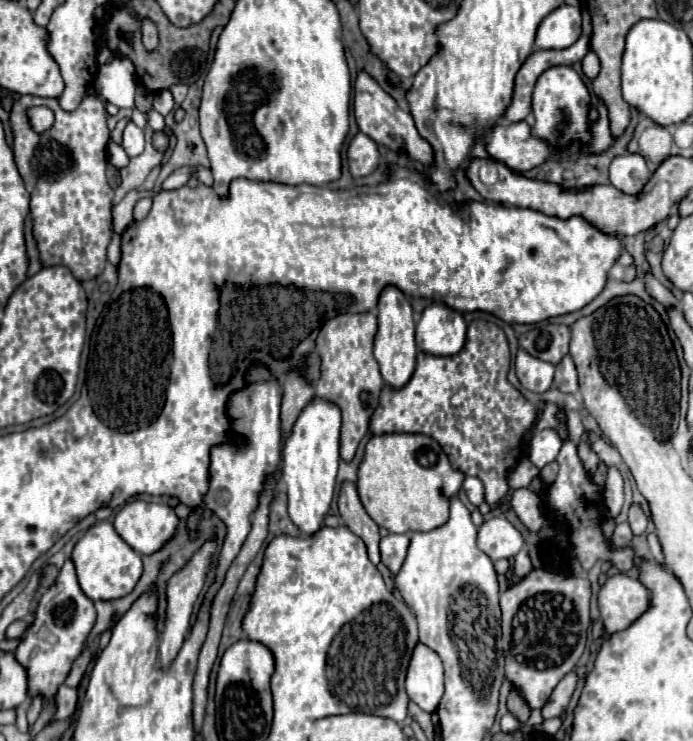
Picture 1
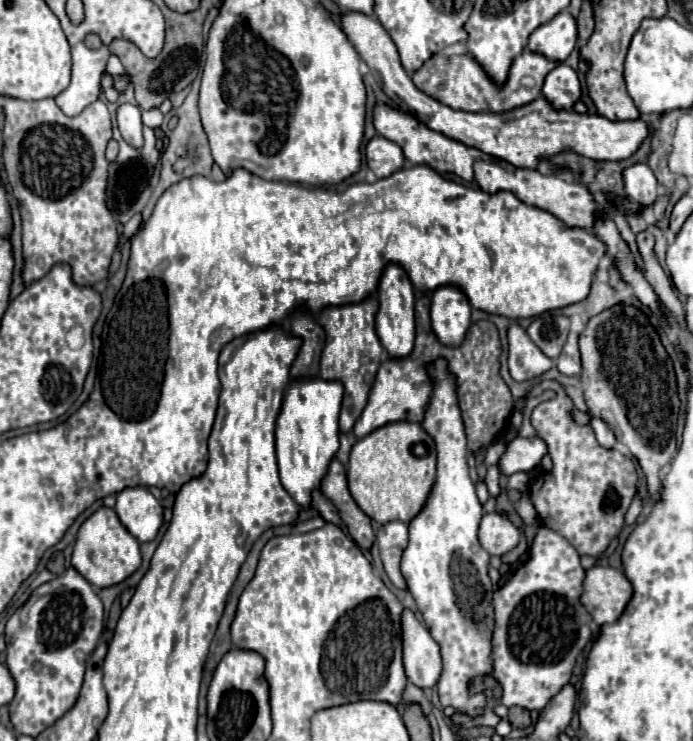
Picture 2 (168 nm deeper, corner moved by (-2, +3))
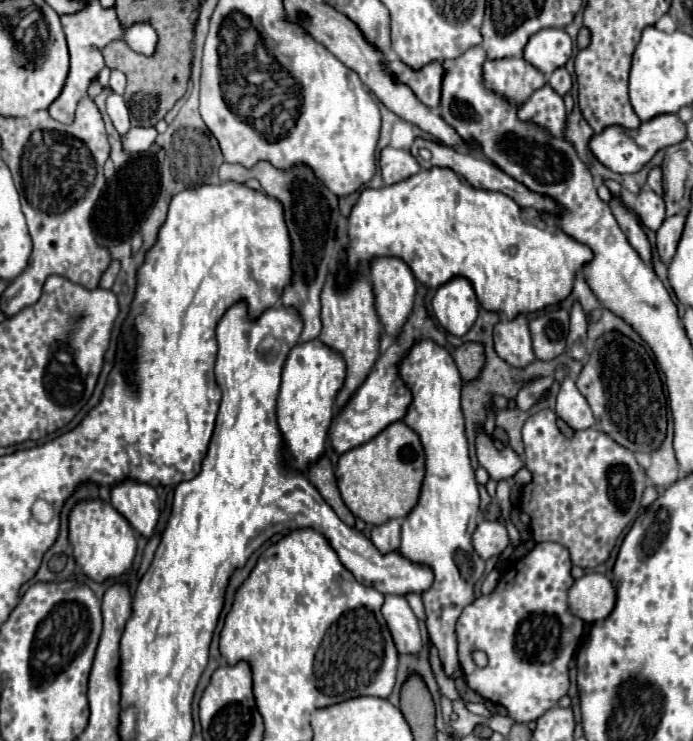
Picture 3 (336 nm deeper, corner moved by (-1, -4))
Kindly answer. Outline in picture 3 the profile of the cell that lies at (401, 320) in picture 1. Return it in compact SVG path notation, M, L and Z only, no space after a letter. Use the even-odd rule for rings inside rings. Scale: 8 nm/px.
M373 257L369 263L369 277L373 283L373 293L375 293L375 307L377 315L383 323L383 329L387 335L395 335L403 323L407 321L411 309L413 309L415 298L415 275L409 269L409 265L403 259L397 257Z

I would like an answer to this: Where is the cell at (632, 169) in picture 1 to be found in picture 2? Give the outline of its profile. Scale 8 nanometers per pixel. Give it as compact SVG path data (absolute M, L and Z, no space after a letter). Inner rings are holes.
M638 162L638 164L624 168L622 180L624 180L626 194L634 202L638 202L642 206L652 206L654 200L658 198L658 182L648 164Z

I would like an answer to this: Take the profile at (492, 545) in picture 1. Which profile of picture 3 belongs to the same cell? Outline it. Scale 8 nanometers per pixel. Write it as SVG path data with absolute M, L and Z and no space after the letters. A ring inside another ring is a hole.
M481 521L473 533L473 547L481 559L501 555L509 545L509 535L503 523L499 521Z

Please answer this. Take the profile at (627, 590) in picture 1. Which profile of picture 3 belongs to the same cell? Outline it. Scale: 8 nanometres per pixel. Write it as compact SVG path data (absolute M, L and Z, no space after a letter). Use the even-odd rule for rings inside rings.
M601 573L583 575L569 587L569 611L585 623L605 619L615 607L615 589Z

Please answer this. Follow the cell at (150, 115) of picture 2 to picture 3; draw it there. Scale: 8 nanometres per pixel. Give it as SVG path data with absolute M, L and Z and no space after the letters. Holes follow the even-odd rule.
M133 127L133 129L129 129L129 131L125 133L125 137L121 139L123 153L125 153L125 155L143 153L143 151L147 151L147 149L153 145L155 137L157 137L155 127L149 127L149 129L145 129L145 127Z

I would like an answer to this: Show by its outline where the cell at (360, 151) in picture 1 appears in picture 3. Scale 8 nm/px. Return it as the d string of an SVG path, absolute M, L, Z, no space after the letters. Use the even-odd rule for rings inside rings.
M385 147L381 151L379 165L381 165L381 175L383 175L385 185L399 183L421 171L417 159L409 151L393 149L393 147Z

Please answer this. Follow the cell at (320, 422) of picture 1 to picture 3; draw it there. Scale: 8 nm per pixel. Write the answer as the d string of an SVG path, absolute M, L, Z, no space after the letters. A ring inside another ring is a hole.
M319 339L299 341L287 353L281 391L277 397L277 421L285 441L287 463L297 471L307 471L307 467L319 459L325 451L327 431L333 419L333 401L337 391L345 381L345 361L339 351L333 351Z

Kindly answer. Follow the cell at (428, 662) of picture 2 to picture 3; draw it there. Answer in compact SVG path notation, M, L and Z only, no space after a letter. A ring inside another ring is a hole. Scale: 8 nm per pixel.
M385 595L381 613L387 621L387 627L393 635L395 647L399 653L419 653L421 649L421 631L415 613L401 595Z

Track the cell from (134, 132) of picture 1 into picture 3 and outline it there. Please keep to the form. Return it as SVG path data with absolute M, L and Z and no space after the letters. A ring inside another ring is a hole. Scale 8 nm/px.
M109 93L105 105L107 105L107 115L111 117L111 121L113 121L115 129L119 131L119 135L125 135L129 131L131 123L129 123L129 109L125 107L123 97L117 95L117 93Z

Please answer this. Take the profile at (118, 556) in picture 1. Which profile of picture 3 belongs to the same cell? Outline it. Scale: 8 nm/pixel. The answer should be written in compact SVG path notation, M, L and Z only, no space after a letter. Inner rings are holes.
M87 499L73 505L69 513L69 543L77 565L93 581L121 577L131 567L137 549L137 537L131 523L103 499Z

